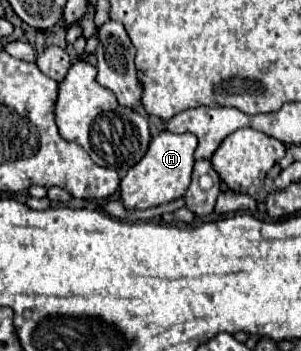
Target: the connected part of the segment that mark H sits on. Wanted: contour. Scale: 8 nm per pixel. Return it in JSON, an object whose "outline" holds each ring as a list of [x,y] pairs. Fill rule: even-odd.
{"outline":[[[163,131],[155,139],[151,139],[147,153],[143,159],[133,165],[127,175],[121,179],[121,199],[127,209],[149,209],[155,205],[165,205],[171,203],[173,199],[179,199],[185,195],[185,191],[191,185],[191,171],[195,163],[195,147],[197,147],[197,137],[193,133],[171,133]]]}

